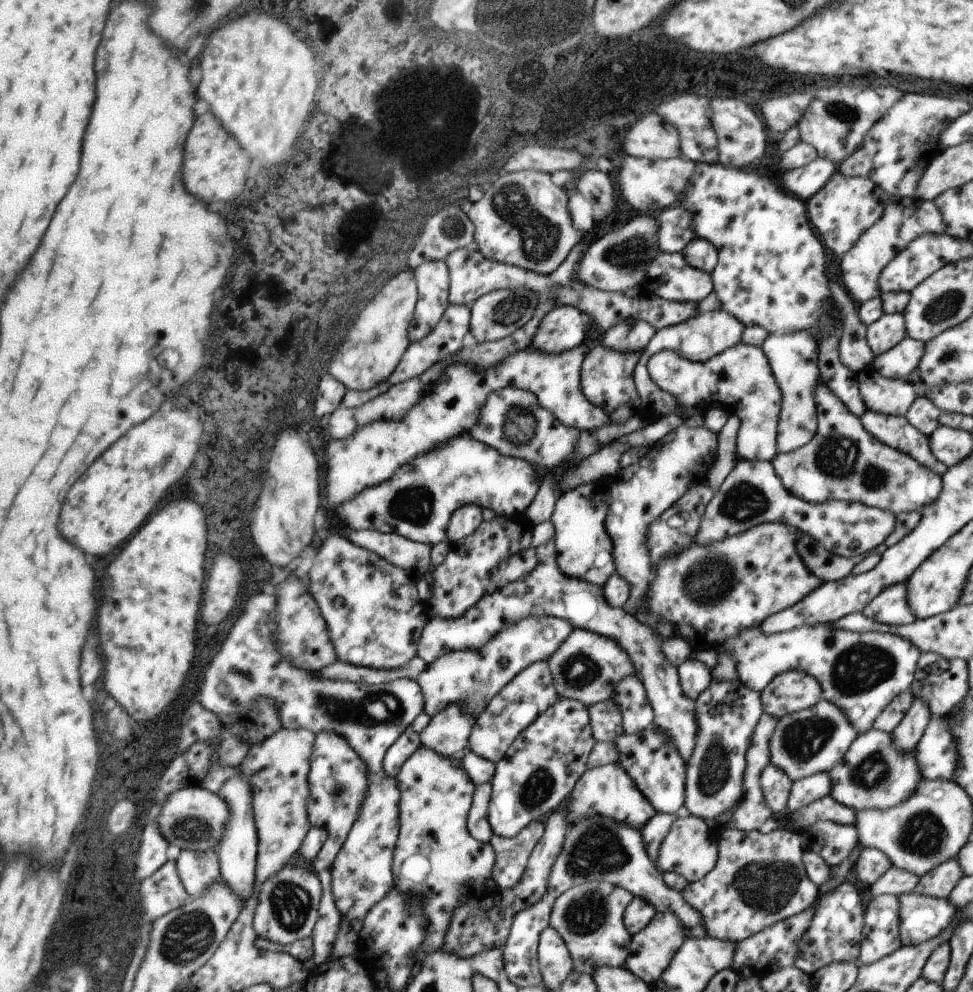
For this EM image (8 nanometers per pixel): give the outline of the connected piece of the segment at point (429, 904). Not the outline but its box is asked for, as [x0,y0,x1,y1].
[395,746,495,970]

